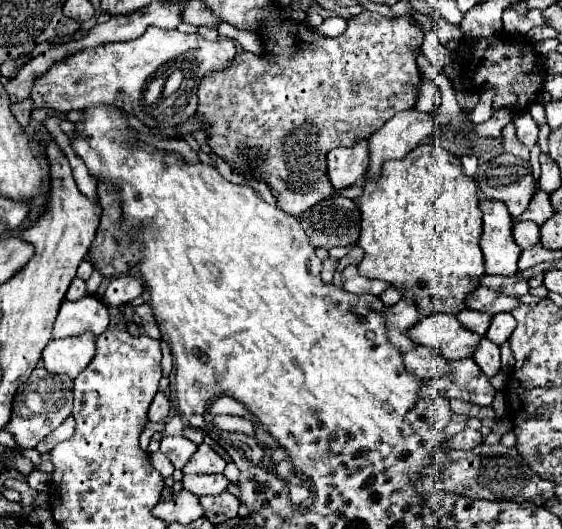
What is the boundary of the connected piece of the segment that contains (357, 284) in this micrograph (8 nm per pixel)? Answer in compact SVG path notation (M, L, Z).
M347 266L343 270L343 288L353 292L353 294L373 294L373 296L379 296L383 290L389 288L387 282L381 282L381 280L371 280L371 278L365 278L357 272L357 266Z

